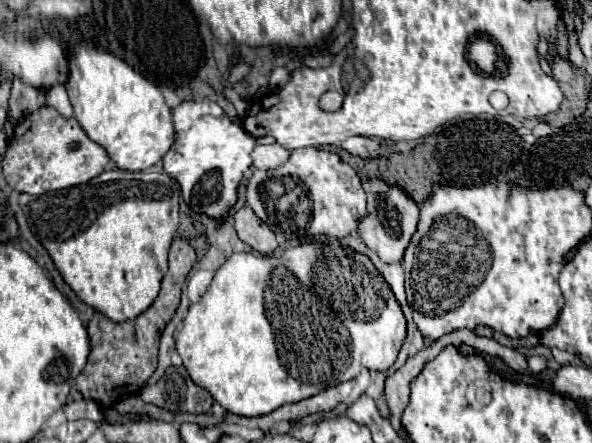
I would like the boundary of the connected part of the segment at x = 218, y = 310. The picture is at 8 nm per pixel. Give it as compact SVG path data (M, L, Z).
M310 241L310 243L290 247L290 249L282 251L282 255L278 255L278 257L276 255L260 255L260 253L232 253L228 257L228 261L216 271L208 291L196 303L190 305L188 315L184 319L184 327L176 337L176 349L184 361L184 367L188 369L190 377L194 379L194 383L204 387L214 397L216 403L226 407L226 411L230 411L230 413L256 417L256 415L266 415L266 413L278 409L280 405L296 403L296 401L308 399L312 395L318 395L320 391L324 391L332 385L350 381L362 369L388 371L398 357L404 337L406 337L404 313L402 313L392 289L386 285L384 277L378 273L374 263L364 253L358 253L350 247Z

